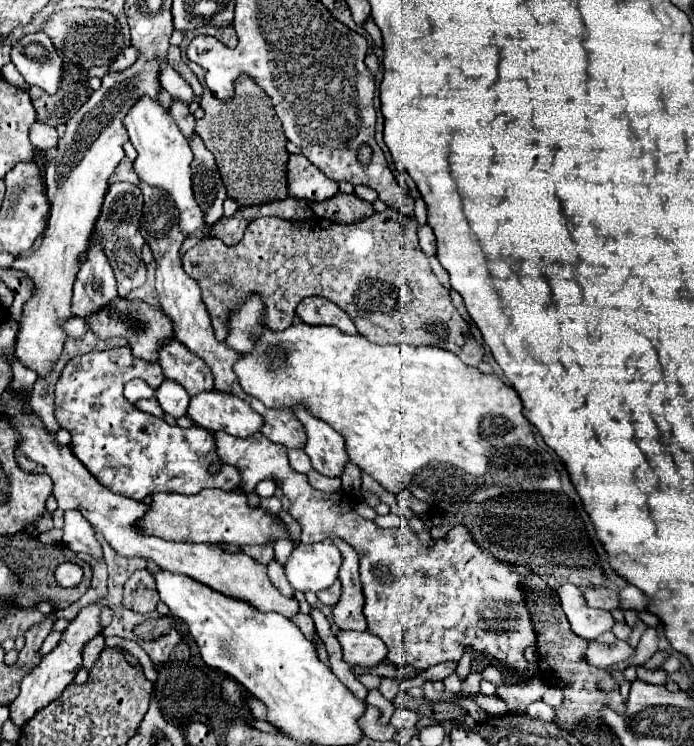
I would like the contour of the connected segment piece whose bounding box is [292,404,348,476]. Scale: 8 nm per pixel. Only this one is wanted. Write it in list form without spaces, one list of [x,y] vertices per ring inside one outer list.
[[[296,404],[292,412],[304,426],[308,438],[304,452],[310,456],[314,470],[324,476],[340,476],[344,464],[348,462],[344,438],[324,420],[316,420],[304,404]]]

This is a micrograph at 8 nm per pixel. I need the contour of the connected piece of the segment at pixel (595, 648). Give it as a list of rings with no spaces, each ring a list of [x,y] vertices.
[[[594,640],[586,650],[586,660],[596,668],[610,668],[618,662],[626,662],[634,656],[634,652],[636,648],[632,648],[624,640],[616,640],[614,644],[600,644]]]

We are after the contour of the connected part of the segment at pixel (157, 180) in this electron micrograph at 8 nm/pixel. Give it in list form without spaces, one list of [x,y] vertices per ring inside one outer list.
[[[142,98],[138,104],[128,112],[126,116],[126,130],[130,134],[130,142],[138,152],[138,158],[134,160],[134,170],[140,176],[142,182],[154,188],[162,188],[176,204],[180,212],[180,228],[186,236],[196,234],[204,228],[204,214],[198,206],[198,200],[194,196],[194,184],[192,184],[192,150],[180,128],[174,124],[172,116],[154,100]]]

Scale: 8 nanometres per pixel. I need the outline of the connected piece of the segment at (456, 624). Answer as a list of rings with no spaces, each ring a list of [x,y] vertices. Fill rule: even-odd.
[[[216,432],[216,434],[214,434],[214,440],[216,440],[216,452],[218,452],[220,460],[226,462],[226,464],[232,464],[234,468],[238,468],[240,478],[242,478],[240,488],[242,488],[244,492],[248,492],[248,494],[254,492],[254,486],[256,486],[260,480],[274,480],[276,484],[280,484],[284,496],[290,500],[290,514],[292,514],[292,518],[302,526],[302,538],[300,538],[300,542],[304,542],[304,544],[312,544],[312,542],[322,542],[322,540],[326,540],[326,538],[330,538],[330,536],[338,536],[338,538],[344,538],[344,540],[346,540],[346,542],[358,552],[358,556],[360,556],[360,580],[362,580],[364,596],[366,596],[364,616],[366,616],[366,620],[368,620],[368,630],[370,630],[372,634],[376,634],[376,636],[382,638],[382,642],[386,644],[386,648],[388,649],[387,659],[391,663],[396,666],[410,665],[414,666],[414,668],[418,668],[418,670],[426,670],[426,668],[430,668],[430,666],[434,666],[434,664],[440,664],[440,662],[448,662],[448,660],[458,662],[460,656],[464,654],[464,646],[472,646],[474,650],[492,656],[494,660],[502,662],[504,666],[508,666],[508,668],[516,668],[516,670],[520,672],[520,676],[526,674],[526,670],[528,670],[528,662],[524,660],[524,650],[536,644],[536,634],[534,634],[534,628],[532,628],[532,622],[530,622],[530,614],[528,614],[528,610],[526,610],[524,596],[522,596],[524,580],[522,580],[522,576],[520,576],[518,572],[512,572],[508,564],[496,560],[490,552],[480,550],[480,548],[476,546],[476,542],[472,540],[470,532],[468,532],[464,526],[456,526],[456,528],[452,528],[446,540],[436,540],[434,546],[426,548],[426,546],[418,540],[416,534],[410,534],[408,528],[380,528],[376,522],[362,518],[362,516],[354,510],[354,500],[352,500],[346,492],[332,492],[332,494],[330,494],[330,492],[322,492],[322,490],[312,488],[312,486],[308,484],[308,478],[306,478],[304,474],[298,474],[298,472],[290,466],[288,456],[286,456],[286,446],[270,442],[264,434],[256,432],[254,436],[248,436],[248,438],[236,438],[236,436],[230,436],[230,434],[226,434],[226,432]]]

